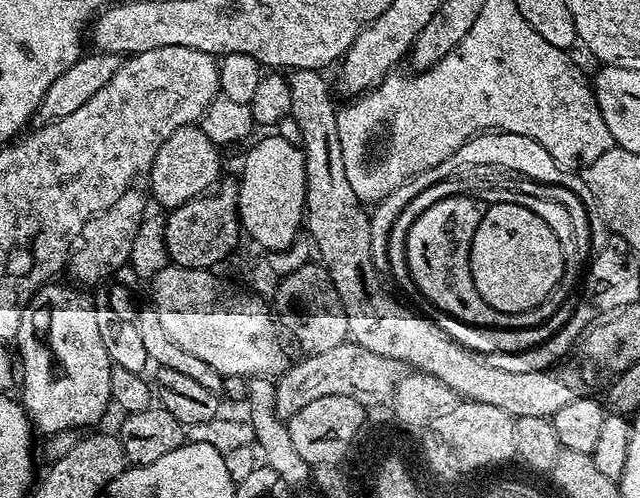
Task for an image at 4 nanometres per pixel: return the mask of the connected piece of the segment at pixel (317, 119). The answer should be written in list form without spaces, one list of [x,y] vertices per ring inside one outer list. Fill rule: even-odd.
[[[318,70],[290,71],[287,78],[291,93],[290,117],[295,118],[304,134],[301,149],[306,157],[307,169],[305,230],[311,233],[311,238],[323,257],[320,258],[322,265],[327,267],[329,276],[341,296],[345,316],[349,320],[350,337],[362,348],[369,348],[380,356],[403,361],[415,370],[431,374],[441,384],[447,385],[460,399],[493,404],[504,412],[509,412],[514,419],[525,416],[550,419],[562,406],[569,405],[576,398],[588,397],[592,393],[591,381],[595,378],[593,371],[586,370],[583,366],[563,366],[567,364],[556,364],[537,372],[504,372],[501,368],[493,368],[482,353],[460,344],[430,317],[422,318],[421,315],[414,314],[383,287],[379,270],[375,267],[376,255],[371,248],[371,219],[368,211],[363,211],[364,203],[353,192],[353,184],[349,184],[349,176],[345,172],[343,145],[337,132],[337,108],[331,104],[331,86],[323,76]]]

